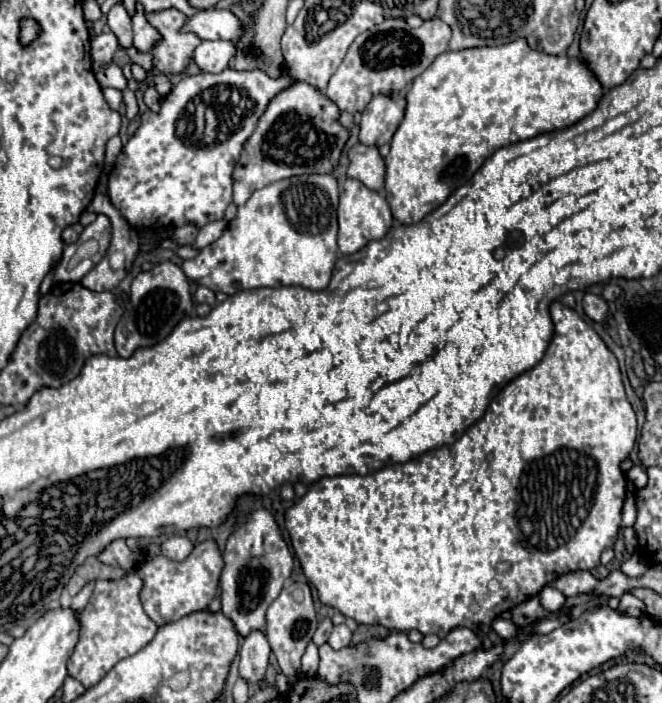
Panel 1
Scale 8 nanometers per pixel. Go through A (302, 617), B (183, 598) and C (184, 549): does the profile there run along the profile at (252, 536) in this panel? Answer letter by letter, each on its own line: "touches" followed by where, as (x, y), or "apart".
A: touches (268, 607)
B: touches (220, 573)
C: apart

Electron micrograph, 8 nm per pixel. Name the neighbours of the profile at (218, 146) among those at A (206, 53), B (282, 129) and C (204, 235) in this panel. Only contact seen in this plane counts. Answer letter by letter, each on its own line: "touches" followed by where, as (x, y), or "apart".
A: touches (215, 72)
B: touches (249, 136)
C: touches (211, 221)

